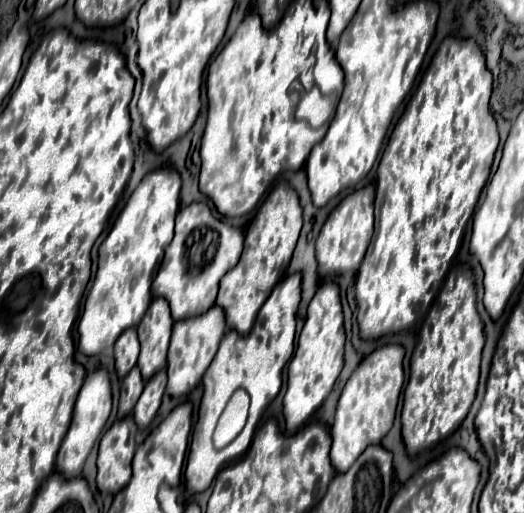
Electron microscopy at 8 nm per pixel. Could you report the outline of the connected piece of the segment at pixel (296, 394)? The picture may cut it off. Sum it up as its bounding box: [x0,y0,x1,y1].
[284,282,344,432]

